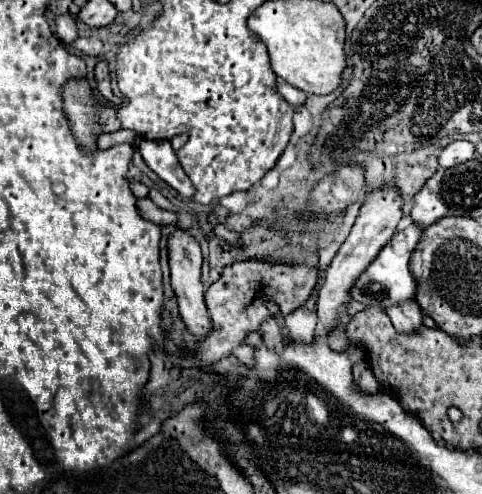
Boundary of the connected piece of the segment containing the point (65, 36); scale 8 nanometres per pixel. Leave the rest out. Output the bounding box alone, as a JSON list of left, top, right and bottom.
[56,16,78,44]

